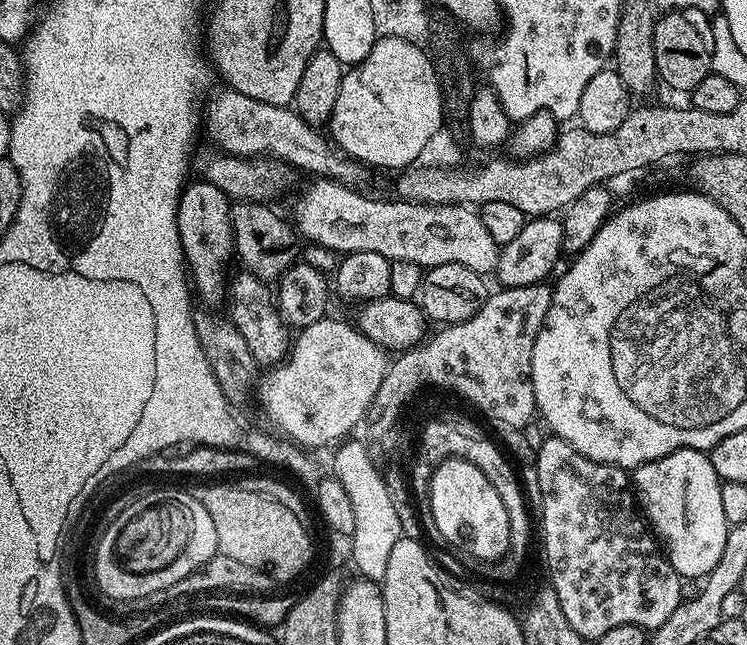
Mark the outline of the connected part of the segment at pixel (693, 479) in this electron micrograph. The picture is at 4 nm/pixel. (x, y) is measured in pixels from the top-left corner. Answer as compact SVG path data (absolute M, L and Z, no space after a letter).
M698 448L674 450L674 454L646 462L631 473L630 484L639 507L662 545L663 555L685 581L708 576L726 547L730 526L722 510L721 483L711 455Z

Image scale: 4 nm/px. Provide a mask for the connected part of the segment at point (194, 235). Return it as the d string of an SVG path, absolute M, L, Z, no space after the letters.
M191 183L180 196L176 221L184 251L184 263L190 273L195 295L200 295L208 304L216 304L223 296L225 299L226 281L229 279L228 263L234 260L236 250L236 239L232 234L230 197L213 184Z

